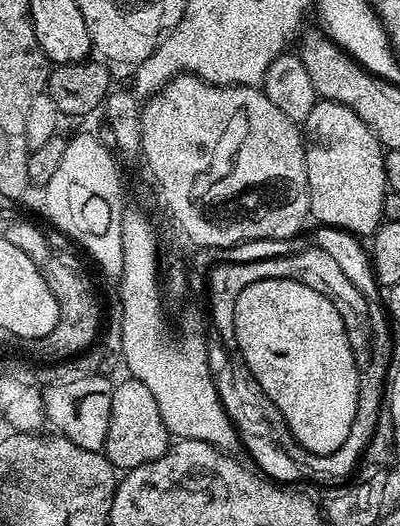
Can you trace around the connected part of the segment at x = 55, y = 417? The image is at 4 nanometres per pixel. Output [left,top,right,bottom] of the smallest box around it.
[41,376,114,451]

